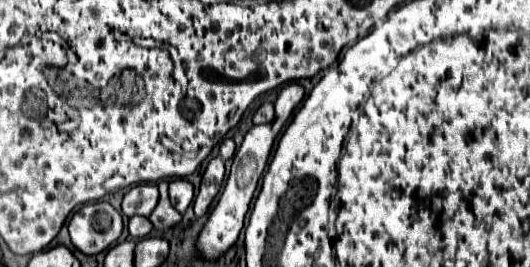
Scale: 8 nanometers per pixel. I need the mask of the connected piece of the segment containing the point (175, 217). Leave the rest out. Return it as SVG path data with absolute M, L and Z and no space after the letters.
M161 181L159 183L159 203L157 207L153 209L153 213L149 215L149 221L155 229L167 229L167 227L173 227L181 221L181 213L171 205L169 201L169 195L167 195L167 181Z

